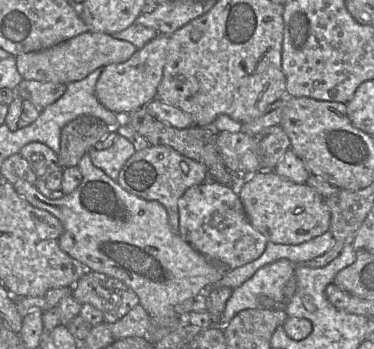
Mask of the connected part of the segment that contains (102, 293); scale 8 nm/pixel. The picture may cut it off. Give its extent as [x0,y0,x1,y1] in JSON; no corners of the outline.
[73,270,139,324]

